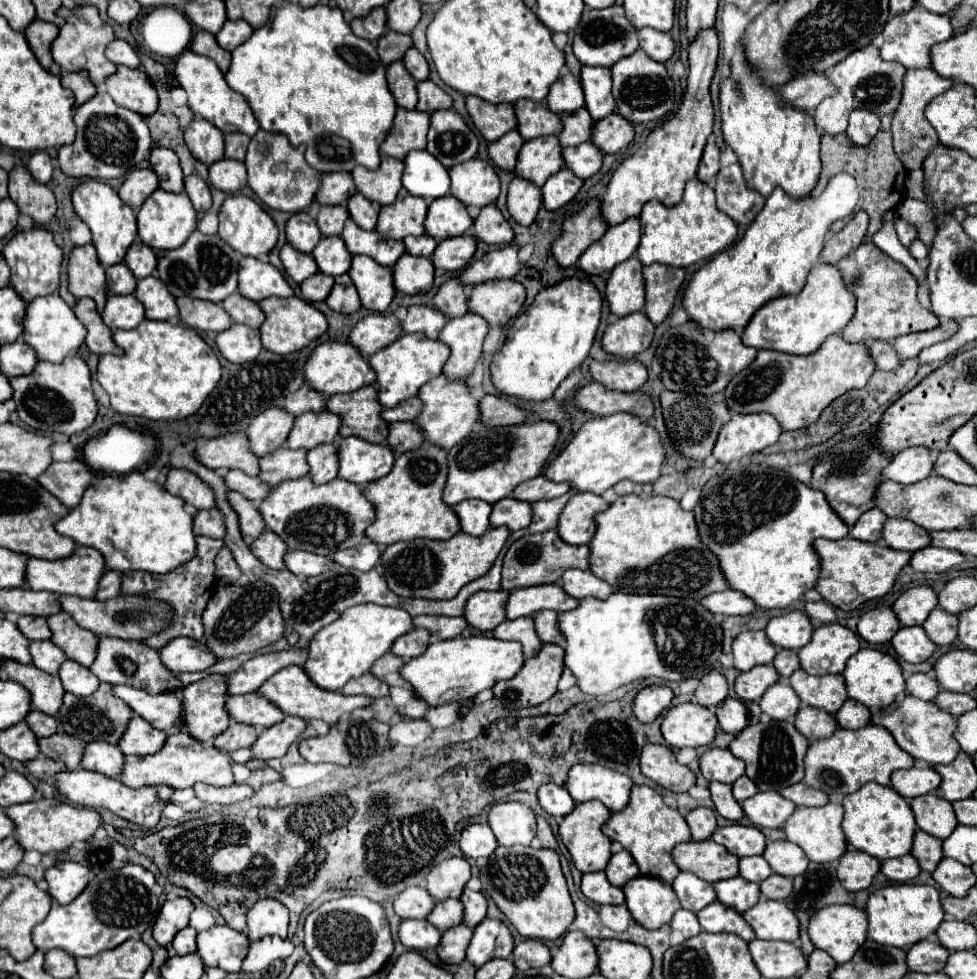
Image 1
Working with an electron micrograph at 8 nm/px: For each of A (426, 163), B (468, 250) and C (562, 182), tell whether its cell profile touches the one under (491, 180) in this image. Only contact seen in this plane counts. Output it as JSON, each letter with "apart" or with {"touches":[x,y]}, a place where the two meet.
{"A":{"touches":[449,180]},"B":"apart","C":"apart"}

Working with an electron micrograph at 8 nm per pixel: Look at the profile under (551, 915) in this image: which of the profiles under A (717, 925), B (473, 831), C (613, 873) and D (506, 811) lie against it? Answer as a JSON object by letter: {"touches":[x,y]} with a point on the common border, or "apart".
{"A":"apart","B":{"touches":[488,855]},"C":"apart","D":{"touches":[513,845]}}

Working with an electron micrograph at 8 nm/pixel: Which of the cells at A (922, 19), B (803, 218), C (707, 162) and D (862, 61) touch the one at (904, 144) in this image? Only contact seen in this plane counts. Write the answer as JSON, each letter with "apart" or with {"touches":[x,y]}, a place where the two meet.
{"A":{"touches":[918,68]},"B":"apart","C":"apart","D":{"touches":[901,91]}}

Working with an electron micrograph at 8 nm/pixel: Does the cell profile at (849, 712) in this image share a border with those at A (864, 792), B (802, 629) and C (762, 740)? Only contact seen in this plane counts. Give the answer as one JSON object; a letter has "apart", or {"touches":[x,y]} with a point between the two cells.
{"A":"apart","B":"apart","C":"apart"}

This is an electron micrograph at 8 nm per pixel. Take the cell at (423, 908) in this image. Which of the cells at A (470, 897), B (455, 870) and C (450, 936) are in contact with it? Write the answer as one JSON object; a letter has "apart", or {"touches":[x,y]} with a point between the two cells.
{"A":"apart","B":{"touches":[430,894]},"C":"apart"}

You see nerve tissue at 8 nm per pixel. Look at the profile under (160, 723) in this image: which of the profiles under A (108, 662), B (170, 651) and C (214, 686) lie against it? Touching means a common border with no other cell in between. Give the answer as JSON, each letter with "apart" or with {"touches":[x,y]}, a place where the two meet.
{"A":{"touches":[144,689]},"B":"apart","C":{"touches":[180,710]}}

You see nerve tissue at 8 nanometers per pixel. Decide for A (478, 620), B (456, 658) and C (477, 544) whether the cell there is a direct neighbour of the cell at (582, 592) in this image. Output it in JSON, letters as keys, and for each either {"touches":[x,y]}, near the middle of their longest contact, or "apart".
{"A":"apart","B":"apart","C":"apart"}

